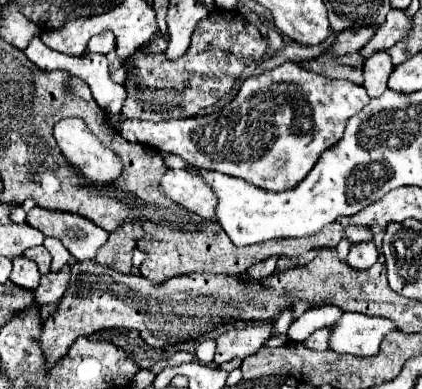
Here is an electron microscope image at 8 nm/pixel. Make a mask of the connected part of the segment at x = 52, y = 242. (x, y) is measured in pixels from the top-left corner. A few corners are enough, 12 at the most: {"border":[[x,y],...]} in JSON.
{"border":[[47,236],[43,246],[53,258],[51,270],[71,262],[61,240]]}

